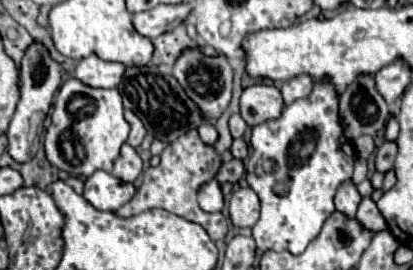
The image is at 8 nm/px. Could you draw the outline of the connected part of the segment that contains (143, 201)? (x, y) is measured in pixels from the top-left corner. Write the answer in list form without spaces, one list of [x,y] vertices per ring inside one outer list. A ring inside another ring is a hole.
[[[196,128],[188,130],[184,136],[180,136],[180,140],[172,142],[162,154],[160,154],[160,164],[156,168],[148,168],[144,170],[144,182],[142,186],[138,188],[136,196],[126,202],[116,214],[122,216],[122,218],[128,218],[128,216],[134,216],[134,214],[140,214],[144,210],[150,210],[150,208],[162,208],[166,212],[172,212],[188,222],[196,222],[200,224],[208,236],[212,240],[222,240],[228,232],[228,222],[222,214],[208,214],[204,210],[200,210],[198,202],[196,202],[196,194],[198,194],[198,188],[206,182],[210,182],[218,168],[222,166],[222,158],[220,154],[214,150],[214,146],[208,146],[200,140]]]

